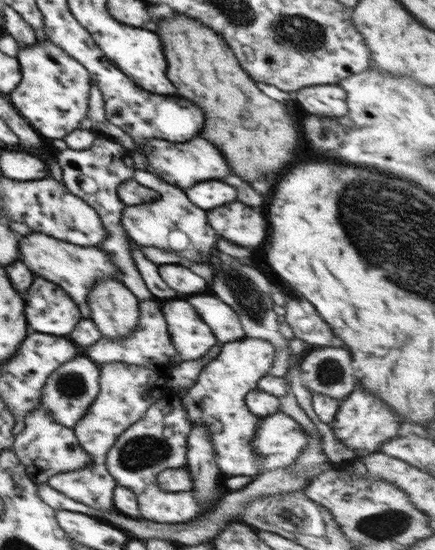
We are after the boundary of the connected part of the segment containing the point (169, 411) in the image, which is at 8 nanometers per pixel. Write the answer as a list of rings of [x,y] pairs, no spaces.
[[[158,395],[145,415],[130,425],[113,444],[107,454],[106,466],[120,486],[130,488],[137,496],[141,516],[154,523],[186,523],[202,510],[194,504],[191,492],[168,492],[158,486],[156,476],[169,468],[182,468],[187,464],[187,436],[193,424],[181,402]]]

